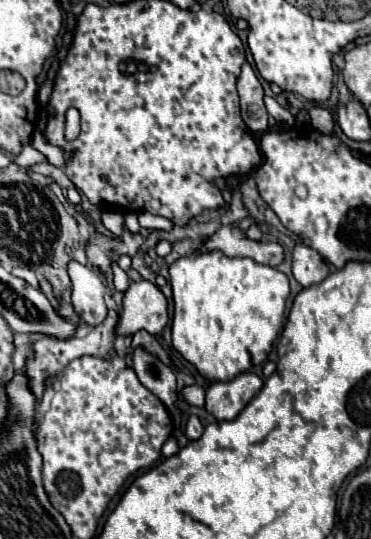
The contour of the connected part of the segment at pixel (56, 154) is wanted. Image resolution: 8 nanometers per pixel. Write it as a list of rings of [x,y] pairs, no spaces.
[[[35,132],[31,144],[33,144],[39,152],[43,152],[43,154],[47,156],[47,160],[49,160],[53,166],[61,168],[61,166],[65,164],[65,152],[63,152],[63,148],[59,148],[59,146],[51,146],[51,144],[43,142],[43,136],[41,136],[39,132]]]

